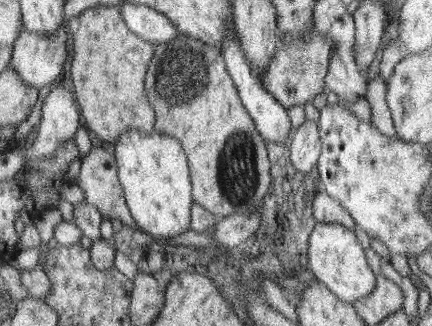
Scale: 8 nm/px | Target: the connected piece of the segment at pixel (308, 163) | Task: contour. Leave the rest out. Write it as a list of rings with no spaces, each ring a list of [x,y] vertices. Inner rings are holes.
[[[306,119],[303,125],[293,129],[290,138],[289,157],[293,167],[307,175],[318,163],[321,153],[318,122]]]

